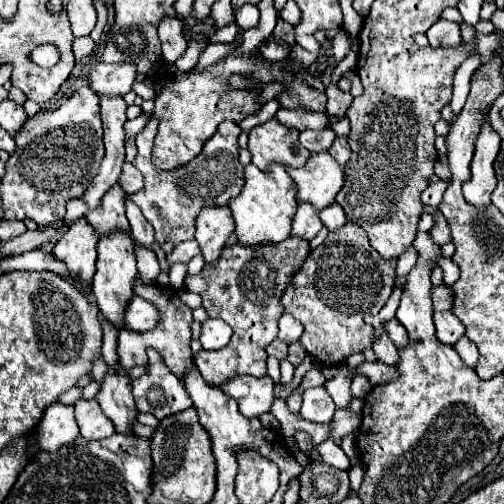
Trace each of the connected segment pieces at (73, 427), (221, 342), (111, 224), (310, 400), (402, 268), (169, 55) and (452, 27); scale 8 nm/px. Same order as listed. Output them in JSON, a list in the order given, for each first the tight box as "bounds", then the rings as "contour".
[{"bounds":[34,402,80,450],"contour":[[[54,402],[46,408],[34,440],[38,442],[40,450],[58,450],[60,446],[76,440],[80,434],[76,418],[74,418],[74,406],[66,406],[62,402]]]},{"bounds":[200,318,232,350],"contour":[[[208,318],[202,324],[200,342],[202,342],[204,350],[220,350],[230,342],[230,336],[232,336],[232,328],[224,320]]]},{"bounds":[86,184,130,236],"contour":[[[116,184],[104,196],[104,202],[100,204],[100,210],[92,210],[92,214],[86,214],[88,224],[94,228],[94,232],[98,236],[108,236],[108,234],[118,232],[118,230],[126,232],[130,228],[126,212],[124,212],[124,198],[126,198],[126,194]]]},{"bounds":[300,386,336,422],"contour":[[[324,386],[310,388],[304,392],[304,402],[300,408],[300,416],[310,422],[330,422],[336,412],[336,404]]]},{"bounds":[396,246,416,278],"contour":[[[414,246],[408,250],[408,252],[404,252],[400,258],[398,258],[398,266],[396,266],[396,278],[400,278],[400,276],[406,276],[410,270],[412,270],[412,266],[416,264],[416,252],[414,252]]]},{"bounds":[158,18,188,64],"contour":[[[164,18],[158,26],[158,38],[162,42],[162,58],[168,64],[174,64],[188,46],[182,36],[182,22],[178,18]]]},{"bounds":[428,18,462,46],"contour":[[[440,18],[430,30],[428,30],[428,40],[432,46],[458,46],[462,42],[460,36],[460,24],[450,22]]]}]

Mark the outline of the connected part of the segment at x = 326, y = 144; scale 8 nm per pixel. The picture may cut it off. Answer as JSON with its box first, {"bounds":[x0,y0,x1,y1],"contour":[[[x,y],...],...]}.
{"bounds":[300,128,336,154],"contour":[[[328,128],[328,130],[306,130],[306,132],[300,132],[300,142],[302,142],[302,146],[306,146],[306,148],[310,148],[314,154],[316,152],[322,152],[322,150],[328,150],[330,146],[332,146],[332,142],[334,142],[334,138],[336,138],[336,134],[332,132],[332,128]]]}

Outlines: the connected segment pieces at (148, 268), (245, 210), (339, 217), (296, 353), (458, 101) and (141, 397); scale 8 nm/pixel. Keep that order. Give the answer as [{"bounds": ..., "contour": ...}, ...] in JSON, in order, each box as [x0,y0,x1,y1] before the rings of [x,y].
[{"bounds":[134,244,160,284],"contour":[[[134,244],[136,262],[138,262],[138,278],[144,284],[156,284],[156,278],[160,274],[160,264],[156,254],[150,248],[144,248],[140,244]]]},{"bounds":[230,164,296,246],"contour":[[[254,164],[246,166],[246,184],[242,192],[230,202],[234,218],[234,234],[240,246],[258,246],[258,244],[276,244],[290,236],[292,214],[296,214],[296,188],[288,178],[282,166],[272,166],[268,172],[258,170]]]},{"bounds":[318,204,346,232],"contour":[[[332,204],[332,208],[328,208],[328,210],[322,210],[318,216],[320,216],[320,220],[322,220],[322,226],[328,228],[330,232],[342,228],[344,222],[346,222],[346,216],[344,216],[344,212],[340,210],[338,204]]]},{"bounds":[288,342,306,366],"contour":[[[292,342],[292,344],[290,344],[290,356],[288,356],[288,360],[290,360],[294,366],[298,366],[298,364],[304,360],[304,356],[306,356],[304,346],[302,346],[300,342]]]},{"bounds":[452,56,480,114],"contour":[[[472,56],[468,58],[454,74],[454,82],[452,82],[452,88],[454,88],[454,94],[452,94],[452,110],[454,114],[460,114],[462,106],[466,104],[466,98],[468,98],[468,92],[470,92],[470,78],[474,74],[474,70],[480,66],[480,60],[478,56]]]},{"bounds":[132,364,192,418],"contour":[[[160,364],[150,366],[144,376],[132,380],[132,394],[138,412],[150,412],[156,418],[166,418],[192,406],[184,382]]]}]

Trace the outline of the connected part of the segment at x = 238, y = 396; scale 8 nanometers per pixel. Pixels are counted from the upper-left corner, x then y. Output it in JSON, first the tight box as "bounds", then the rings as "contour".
{"bounds":[220,376,276,418],"contour":[[[240,376],[228,382],[228,386],[220,386],[220,388],[222,392],[226,392],[238,402],[240,412],[246,418],[258,418],[260,414],[270,412],[272,402],[276,400],[276,394],[274,394],[276,382],[270,376],[264,376],[264,378]]]}

